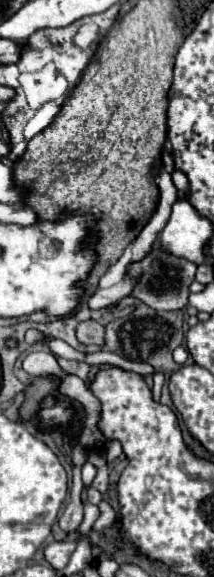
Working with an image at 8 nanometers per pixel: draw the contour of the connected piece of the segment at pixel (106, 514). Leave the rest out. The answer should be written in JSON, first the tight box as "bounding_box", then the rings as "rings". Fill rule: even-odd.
{"bounding_box":[92,498,116,530],"rings":[[[102,498],[102,502],[98,504],[98,508],[100,508],[100,518],[96,520],[96,524],[94,524],[92,530],[102,530],[102,528],[110,526],[110,524],[114,522],[114,518],[116,518],[116,512],[110,508],[110,504],[108,504],[104,498]]]}

